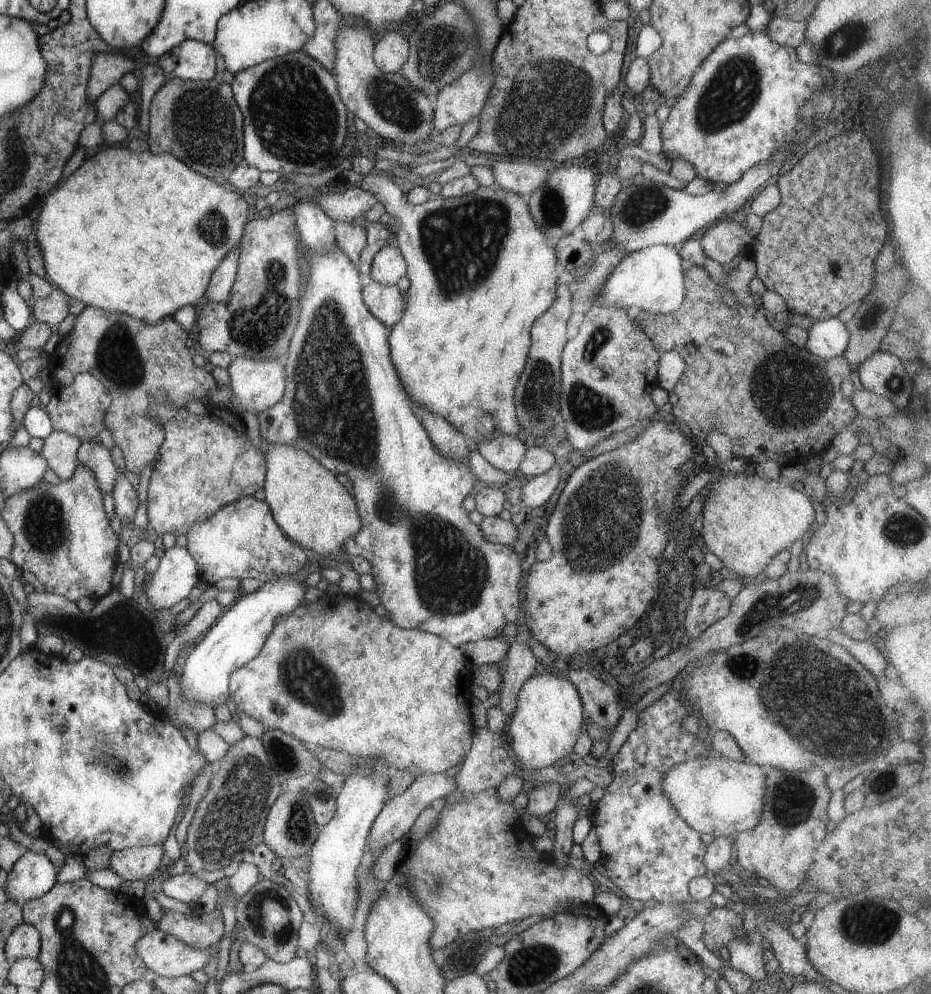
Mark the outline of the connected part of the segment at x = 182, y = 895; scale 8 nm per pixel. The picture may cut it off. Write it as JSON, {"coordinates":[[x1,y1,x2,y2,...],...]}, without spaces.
{"coordinates":[[194,873,171,876,161,883,156,883,156,890,181,903,195,903,208,884,199,880]]}

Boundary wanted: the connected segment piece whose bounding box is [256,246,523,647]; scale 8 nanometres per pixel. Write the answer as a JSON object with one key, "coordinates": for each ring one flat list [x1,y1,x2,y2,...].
{"coordinates":[[309,246,304,249,308,267,307,279,304,280,305,296,301,300,301,314,297,328,291,336,291,344,287,348,287,360,285,360,285,388,279,402,273,404,267,410,257,413,259,421,259,435,263,443,283,444,305,450,323,468,329,470,333,475,344,474,349,478,353,486,353,502,359,516,359,532,355,532,350,538,345,538,341,546,343,552,350,555,350,558,363,558,371,566,370,576,375,582,375,594,379,604,386,610,386,617,389,622,397,628,421,630,434,636,447,640,451,646,459,647,467,642,480,639,493,639,502,634,503,626,514,622,517,616,522,613,521,604,522,590,519,588,520,577,523,576,519,569,519,558,509,546,499,546,487,542,482,538,478,526,469,521,468,513,462,508,463,500,475,490,475,479,468,462,465,460,449,460,445,454,439,454,439,450,431,444,427,432,420,425,416,413,416,407,403,390,399,376,395,372,395,366,391,362,389,344,387,336,389,328,385,327,371,312,363,305,361,300,361,288,365,285,366,278,362,275,361,268,356,268,353,262,347,258,339,246,329,248,325,254,317,254,309,250]]}

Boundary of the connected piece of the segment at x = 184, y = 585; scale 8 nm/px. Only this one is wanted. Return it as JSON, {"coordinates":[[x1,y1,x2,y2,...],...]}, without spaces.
{"coordinates":[[172,546,165,550,143,589,147,601,159,613,185,599,198,580,197,566,191,554,186,548]]}

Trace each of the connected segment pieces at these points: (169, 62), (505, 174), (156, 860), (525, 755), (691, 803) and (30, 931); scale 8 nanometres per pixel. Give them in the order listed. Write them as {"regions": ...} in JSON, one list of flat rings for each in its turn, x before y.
{"regions":[[[183,40,179,46,159,56,155,66,161,68,163,80,212,81,215,75,215,51,209,44]],[[500,158,491,168,494,184,500,189,509,190,523,197,531,195,535,188,547,178,547,171,535,164,519,164]],[[161,845,131,847,112,852,107,867,122,881,142,881,159,868,163,854]],[[552,669,535,673,518,692,517,706,507,725,510,748,518,761,518,767,526,770,539,770,555,760,572,752,583,724,582,703,571,680,555,676]],[[717,755,693,758,669,766,661,776,661,792,691,830,714,837,731,837,750,830,759,822,763,810,765,774,760,765,736,762]],[[21,922,12,929,4,941,4,954,6,960,13,962,16,959,28,957,36,959,40,946,39,932,31,926]]]}

